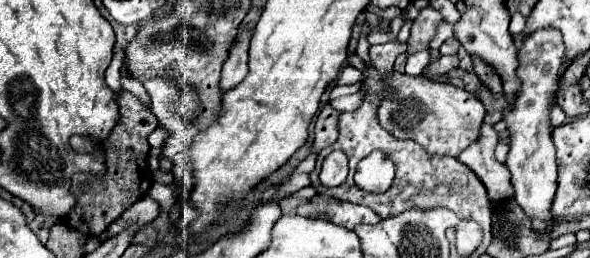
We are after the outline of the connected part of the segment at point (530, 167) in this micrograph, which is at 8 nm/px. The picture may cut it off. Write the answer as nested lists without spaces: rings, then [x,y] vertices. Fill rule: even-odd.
[[[544,27],[532,35],[524,35],[518,49],[518,69],[516,77],[522,81],[520,91],[510,99],[508,107],[502,111],[506,129],[510,133],[510,151],[506,157],[506,167],[512,173],[514,197],[518,205],[534,217],[538,227],[552,227],[550,203],[556,193],[556,147],[552,143],[550,109],[556,105],[556,97],[562,89],[562,71],[566,57],[566,45],[562,33],[554,27]]]

